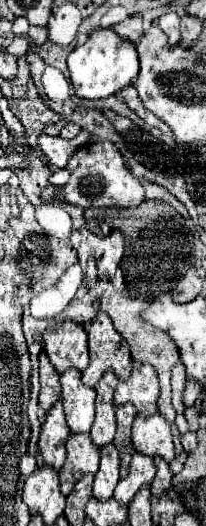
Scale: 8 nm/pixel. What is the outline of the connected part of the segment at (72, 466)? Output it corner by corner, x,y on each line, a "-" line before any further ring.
73,433
67,441
67,459
59,471
61,491
69,495
73,485
85,475
99,469
99,447
91,441
89,433

